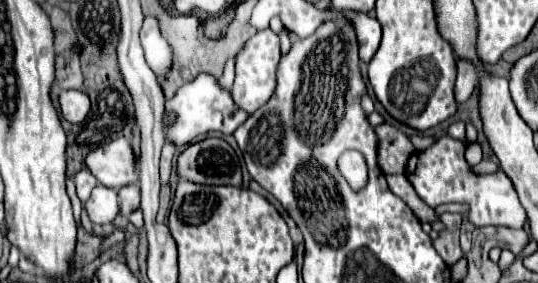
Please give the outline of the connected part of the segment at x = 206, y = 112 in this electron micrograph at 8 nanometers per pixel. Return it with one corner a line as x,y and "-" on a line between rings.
201,74
193,82
183,84
173,98
165,100
165,112
175,114
175,122
169,128
165,128
165,138
171,140
175,146
191,144
197,136
207,132
221,130
223,134
233,134
247,120
247,112
241,112
241,108
233,104
229,92
221,90
215,78
211,78
209,74

